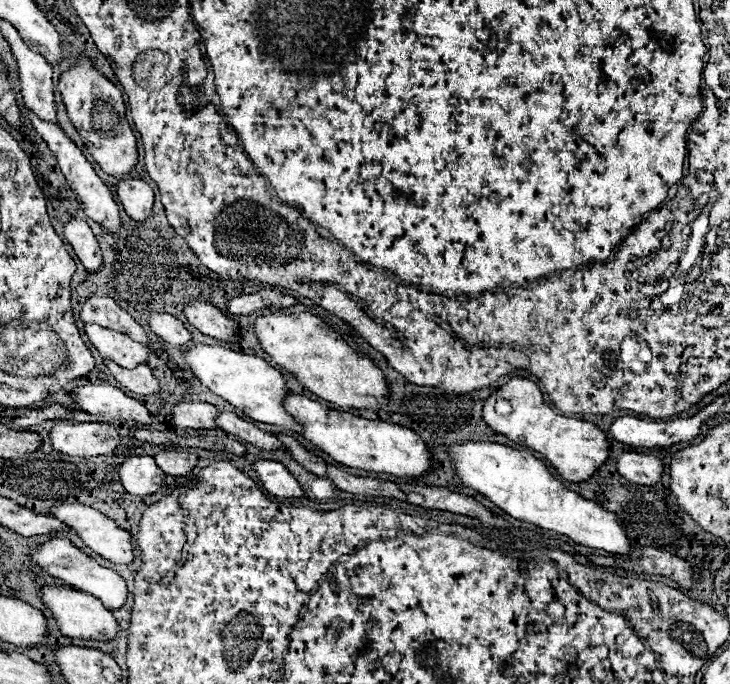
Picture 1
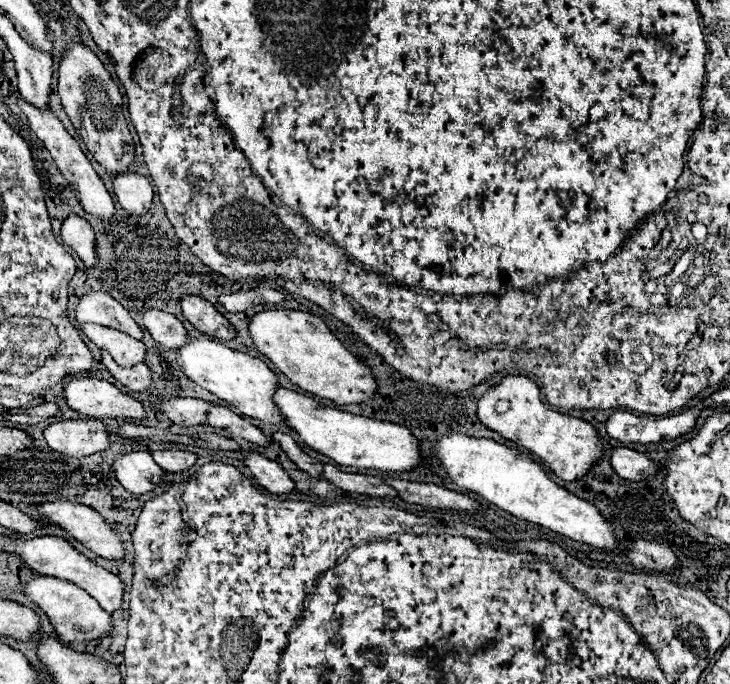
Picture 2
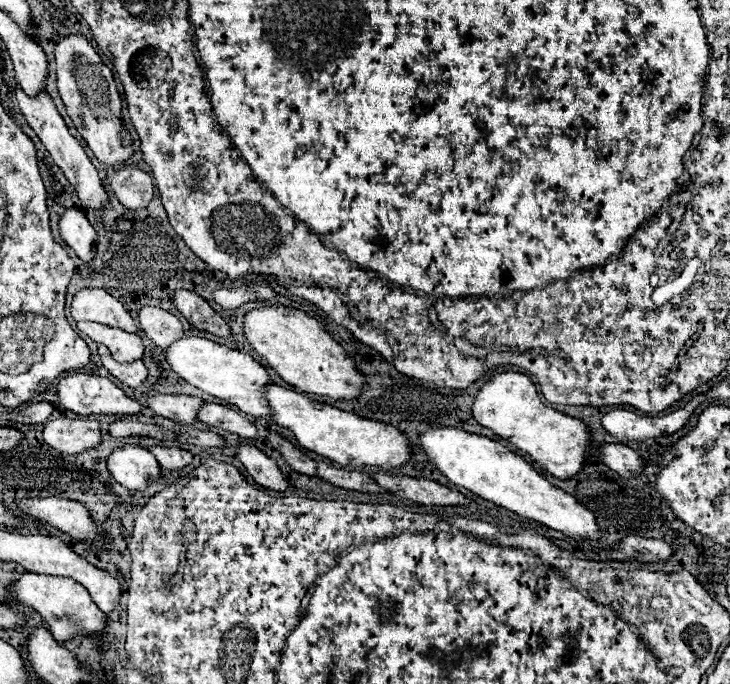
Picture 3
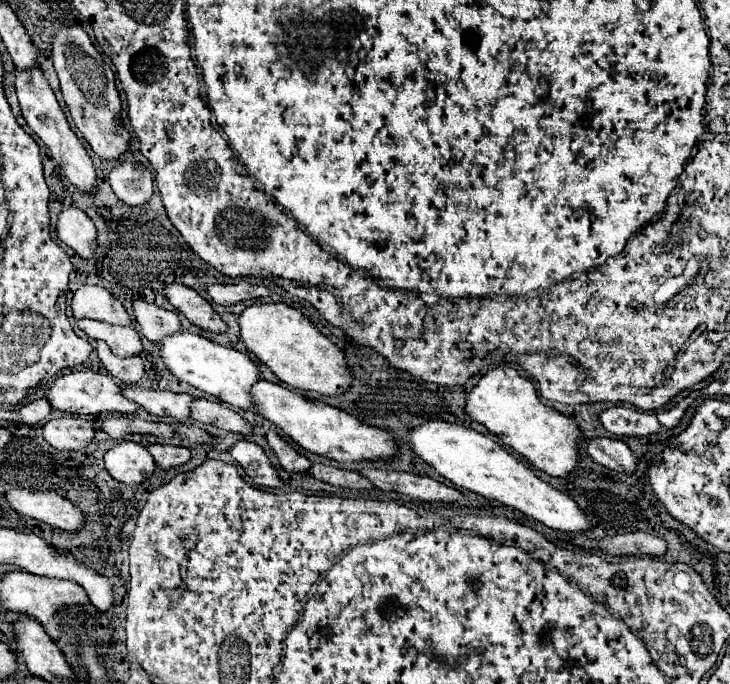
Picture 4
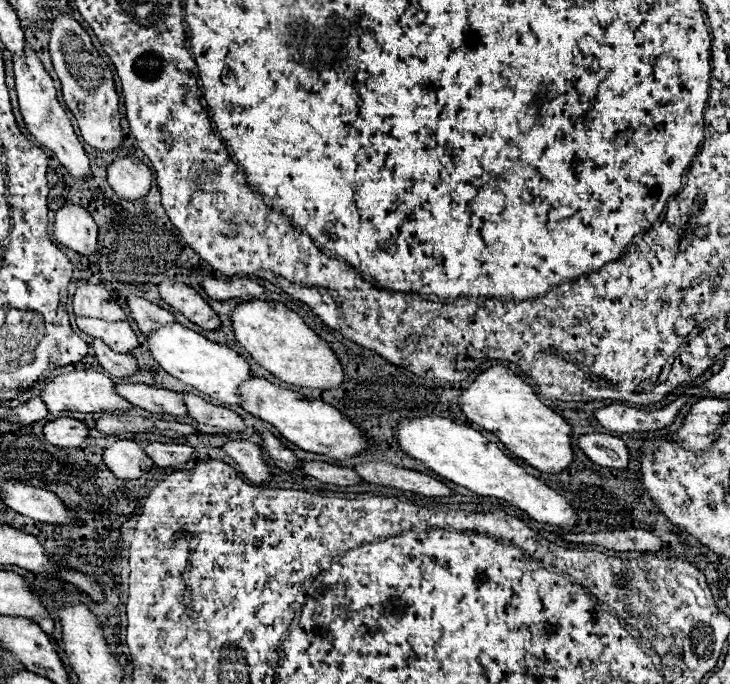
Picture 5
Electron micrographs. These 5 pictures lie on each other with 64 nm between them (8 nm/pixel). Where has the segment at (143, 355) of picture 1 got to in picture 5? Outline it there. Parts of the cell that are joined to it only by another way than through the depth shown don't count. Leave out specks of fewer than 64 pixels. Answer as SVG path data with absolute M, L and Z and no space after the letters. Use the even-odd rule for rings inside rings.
M78 316L76 324L82 332L86 332L92 338L104 340L112 350L118 350L120 354L128 354L138 346L136 334L128 326L128 322L106 322L100 318Z

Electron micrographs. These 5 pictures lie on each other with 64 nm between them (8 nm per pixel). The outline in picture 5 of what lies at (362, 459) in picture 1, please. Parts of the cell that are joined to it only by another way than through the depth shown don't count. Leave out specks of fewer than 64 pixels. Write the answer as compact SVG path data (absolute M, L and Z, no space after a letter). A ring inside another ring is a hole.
M250 378L250 380L242 382L238 388L238 396L240 396L240 406L248 414L252 414L264 422L270 422L274 428L278 428L278 432L286 440L294 442L298 448L302 448L306 452L326 454L330 458L342 460L346 456L360 454L362 450L366 450L370 446L368 438L364 438L360 434L360 430L330 404L326 404L322 400L300 396L298 392L280 388L264 378Z

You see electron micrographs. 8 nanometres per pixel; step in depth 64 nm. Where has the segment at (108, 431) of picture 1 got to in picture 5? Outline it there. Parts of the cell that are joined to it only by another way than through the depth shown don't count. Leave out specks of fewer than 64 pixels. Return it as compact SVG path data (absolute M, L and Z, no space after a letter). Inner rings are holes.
M56 418L44 426L44 436L50 444L60 448L74 448L88 436L86 424L74 418Z

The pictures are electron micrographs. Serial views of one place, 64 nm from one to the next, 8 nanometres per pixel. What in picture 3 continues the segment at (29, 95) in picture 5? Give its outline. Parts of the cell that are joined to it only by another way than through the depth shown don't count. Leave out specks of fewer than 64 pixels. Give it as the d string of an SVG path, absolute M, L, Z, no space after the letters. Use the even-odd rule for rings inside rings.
M16 86L16 98L18 98L20 110L22 110L26 122L38 134L38 138L44 144L44 148L50 152L52 160L62 168L64 176L68 178L68 182L78 192L78 198L82 200L82 206L84 208L102 208L102 206L106 206L106 190L102 186L102 180L98 176L98 170L90 162L90 158L88 158L86 150L82 148L82 144L70 134L68 126L64 124L64 118L58 114L58 110L56 110L50 94L42 90L36 96L28 96L28 94L24 94L24 90L20 86Z

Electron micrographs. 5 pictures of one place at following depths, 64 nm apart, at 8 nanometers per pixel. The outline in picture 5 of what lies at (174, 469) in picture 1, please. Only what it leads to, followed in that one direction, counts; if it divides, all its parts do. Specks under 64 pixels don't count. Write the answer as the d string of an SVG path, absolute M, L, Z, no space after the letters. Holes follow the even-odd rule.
M150 442L144 452L152 458L152 462L160 468L176 466L191 459L193 448L186 444L162 444L162 442Z

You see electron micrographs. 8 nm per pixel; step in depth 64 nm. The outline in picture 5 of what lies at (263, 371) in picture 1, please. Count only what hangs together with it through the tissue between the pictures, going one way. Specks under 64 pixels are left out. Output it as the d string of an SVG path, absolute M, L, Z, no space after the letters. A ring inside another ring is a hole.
M172 322L166 324L146 336L148 352L154 356L154 360L174 378L182 380L184 384L224 402L224 404L238 404L238 386L246 378L250 378L248 362L238 356L234 350L206 340L202 334L188 330L186 326Z

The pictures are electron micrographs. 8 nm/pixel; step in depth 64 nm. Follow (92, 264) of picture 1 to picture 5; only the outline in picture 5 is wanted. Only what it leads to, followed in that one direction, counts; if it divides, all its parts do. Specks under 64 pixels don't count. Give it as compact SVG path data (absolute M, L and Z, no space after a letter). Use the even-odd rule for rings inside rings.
M66 204L56 212L54 218L54 238L78 254L96 252L98 228L90 212L76 204Z

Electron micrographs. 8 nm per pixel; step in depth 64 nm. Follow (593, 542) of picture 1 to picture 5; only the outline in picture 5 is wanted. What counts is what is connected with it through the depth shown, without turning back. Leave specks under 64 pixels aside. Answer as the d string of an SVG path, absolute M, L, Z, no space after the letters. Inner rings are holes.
M420 416L400 420L394 428L394 434L404 454L420 460L424 466L458 486L464 486L480 496L506 500L516 508L528 512L536 522L546 522L562 528L572 528L576 524L576 514L564 496L548 488L538 478L530 476L522 466L518 466L496 444L488 442L474 428L454 424L452 420L442 416Z

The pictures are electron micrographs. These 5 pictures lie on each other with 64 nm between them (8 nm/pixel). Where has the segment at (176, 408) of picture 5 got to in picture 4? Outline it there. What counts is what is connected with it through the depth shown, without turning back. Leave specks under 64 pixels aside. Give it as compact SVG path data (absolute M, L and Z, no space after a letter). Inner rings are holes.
M130 386L122 388L122 394L136 404L140 404L144 410L156 416L172 416L178 420L190 418L190 402L192 396L188 394L176 394L168 390L150 390L150 388L140 388L140 386Z

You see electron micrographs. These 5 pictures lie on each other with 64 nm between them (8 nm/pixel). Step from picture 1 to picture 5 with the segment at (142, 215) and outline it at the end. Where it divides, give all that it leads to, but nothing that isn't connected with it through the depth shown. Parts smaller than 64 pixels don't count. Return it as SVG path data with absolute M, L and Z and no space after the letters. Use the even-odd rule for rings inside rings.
M118 156L108 166L108 182L120 198L140 200L150 192L152 170L138 158Z

